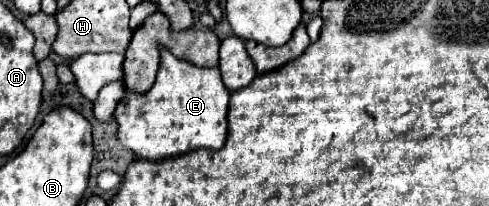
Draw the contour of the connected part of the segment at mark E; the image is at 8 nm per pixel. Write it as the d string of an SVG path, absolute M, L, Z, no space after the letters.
M158 46L158 50L160 50L160 68L158 68L152 88L148 92L126 90L122 102L118 102L114 110L114 120L118 126L116 138L120 140L124 148L132 150L138 158L144 158L144 160L174 158L198 148L220 150L226 142L226 132L228 132L226 114L228 114L228 100L230 100L230 90L222 82L220 68L218 66L198 68L196 64L176 58L164 46Z

